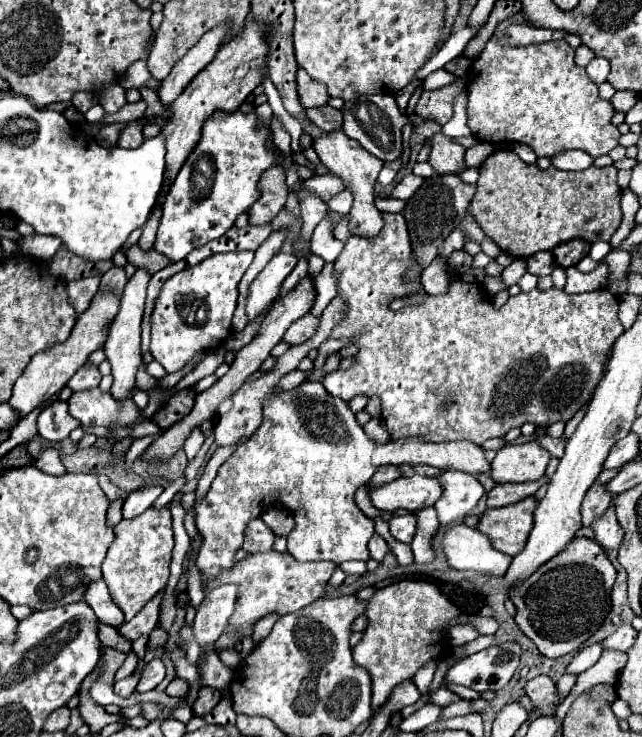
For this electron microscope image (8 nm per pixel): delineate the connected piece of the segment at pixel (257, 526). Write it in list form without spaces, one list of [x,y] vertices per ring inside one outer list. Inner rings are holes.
[[[260,517],[252,519],[246,525],[244,531],[244,545],[242,549],[246,549],[248,553],[258,553],[258,551],[268,551],[272,549],[274,543],[274,533],[268,529],[268,525],[264,525],[264,521],[260,521]]]

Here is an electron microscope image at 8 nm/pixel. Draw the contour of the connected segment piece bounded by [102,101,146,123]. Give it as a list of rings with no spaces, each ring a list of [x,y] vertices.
[[[126,103],[124,109],[120,109],[118,113],[114,115],[106,115],[102,119],[102,123],[128,123],[128,121],[134,121],[134,119],[140,119],[144,115],[144,109],[146,109],[146,103]]]

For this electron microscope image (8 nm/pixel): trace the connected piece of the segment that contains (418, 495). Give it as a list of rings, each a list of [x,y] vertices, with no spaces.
[[[400,477],[392,483],[386,483],[378,489],[370,489],[370,499],[376,509],[382,511],[396,511],[396,509],[426,509],[432,507],[434,501],[440,499],[442,485],[438,477]]]

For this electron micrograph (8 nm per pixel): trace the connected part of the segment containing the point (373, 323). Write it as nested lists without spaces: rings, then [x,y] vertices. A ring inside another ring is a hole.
[[[382,213],[382,219],[384,227],[376,237],[352,235],[334,263],[338,297],[344,297],[346,309],[344,321],[332,329],[332,339],[358,345],[358,353],[352,357],[354,363],[350,369],[326,375],[322,385],[330,395],[338,395],[344,401],[356,395],[378,397],[392,441],[406,437],[420,437],[426,443],[466,439],[474,445],[482,445],[492,437],[504,437],[512,427],[522,427],[526,421],[544,427],[560,419],[568,421],[580,405],[590,401],[602,377],[604,359],[616,337],[624,333],[614,293],[596,289],[568,295],[560,289],[534,289],[510,297],[504,307],[494,307],[478,281],[466,283],[454,275],[446,293],[430,295],[424,291],[420,275],[404,281],[404,273],[418,265],[404,215]],[[416,293],[424,295],[422,303],[406,305],[400,311],[390,309],[394,299],[408,299]]]

